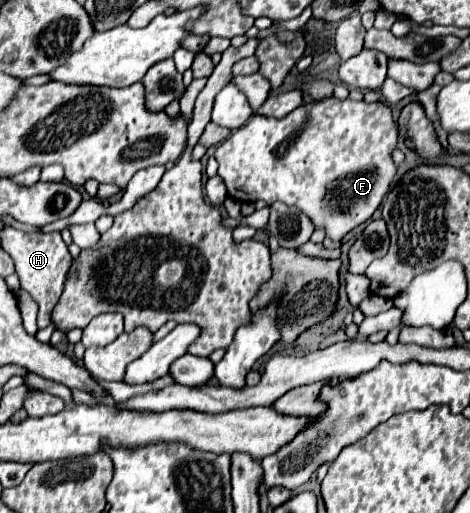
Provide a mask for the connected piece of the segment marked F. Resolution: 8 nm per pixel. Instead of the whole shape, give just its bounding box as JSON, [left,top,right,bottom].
[215,96,397,242]

